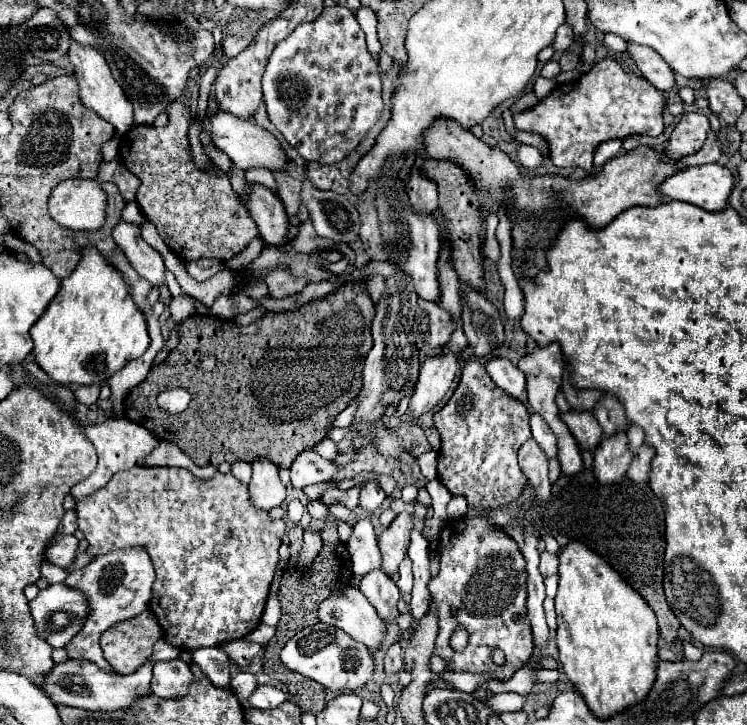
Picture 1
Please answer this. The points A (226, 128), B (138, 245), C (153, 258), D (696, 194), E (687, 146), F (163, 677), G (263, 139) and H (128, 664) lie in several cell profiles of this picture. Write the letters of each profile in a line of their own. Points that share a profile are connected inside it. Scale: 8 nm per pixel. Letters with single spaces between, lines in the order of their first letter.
A G
B C
D
E
F
H

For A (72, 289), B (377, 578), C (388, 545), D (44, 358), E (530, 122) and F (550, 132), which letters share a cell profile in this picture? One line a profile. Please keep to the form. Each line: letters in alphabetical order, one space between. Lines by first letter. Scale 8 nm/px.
A D
B
C
E F

